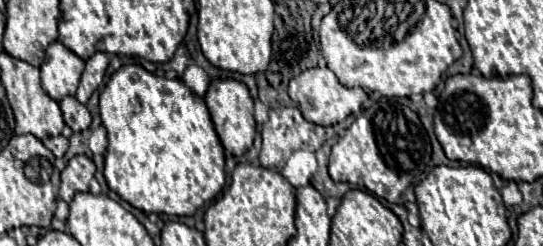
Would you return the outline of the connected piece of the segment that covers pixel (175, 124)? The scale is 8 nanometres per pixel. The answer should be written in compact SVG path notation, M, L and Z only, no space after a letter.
M126 65L106 83L100 95L100 115L108 131L108 149L104 153L106 183L132 207L144 213L190 217L222 191L226 181L224 147L214 131L204 99L192 95L182 81L156 77L140 65Z

